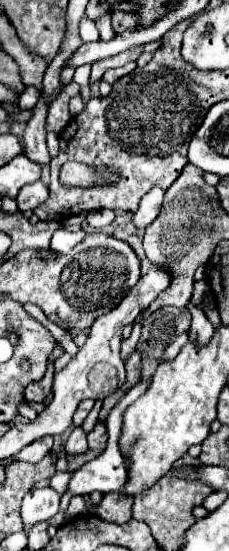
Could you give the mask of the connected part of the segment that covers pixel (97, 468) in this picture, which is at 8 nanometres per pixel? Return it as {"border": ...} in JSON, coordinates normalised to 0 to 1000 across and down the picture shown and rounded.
{"border":[[[646,684],[646,688],[629,688],[629,691],[611,691],[611,695],[594,695],[550,717],[541,717],[541,724],[489,742],[489,750],[472,753],[472,760],[463,760],[463,775],[472,775],[472,808],[463,808],[463,815],[454,815],[454,822],[445,826],[428,826],[410,837],[384,837],[384,840],[367,840],[341,855],[323,855],[314,858],[314,869],[306,869],[306,880],[297,880],[297,891],[271,898],[271,917],[262,917],[262,927],[279,927],[288,920],[297,920],[297,913],[306,913],[306,906],[314,902],[332,902],[332,898],[393,898],[402,891],[437,891],[437,895],[480,895],[480,891],[524,891],[533,884],[541,884],[541,873],[550,873],[550,844],[541,844],[541,833],[524,829],[524,819],[507,815],[507,793],[524,789],[524,757],[533,757],[533,750],[541,750],[541,742],[550,742],[550,735],[559,731],[576,731],[585,724],[603,724],[620,713],[638,713],[638,706],[646,706],[646,699],[655,699],[655,691],[664,691],[664,684]]]}

